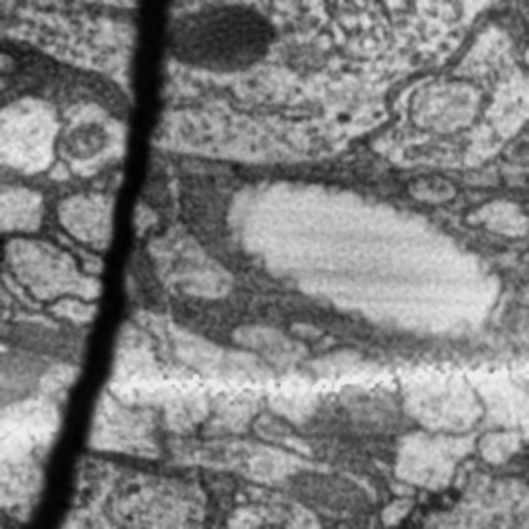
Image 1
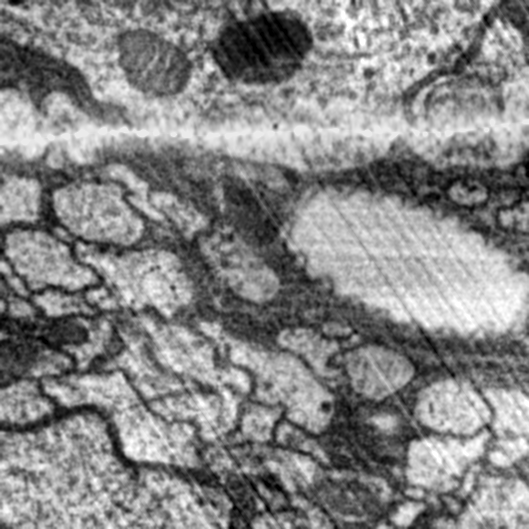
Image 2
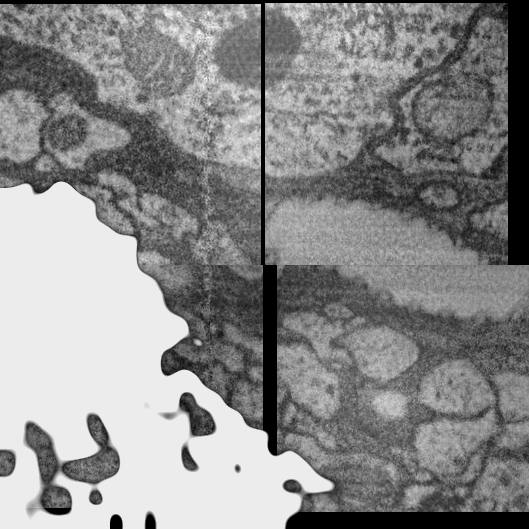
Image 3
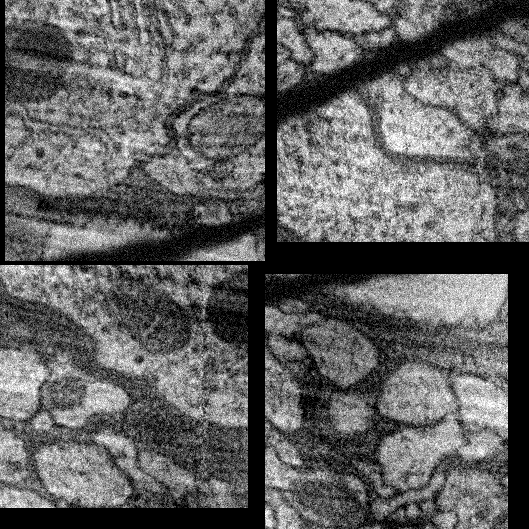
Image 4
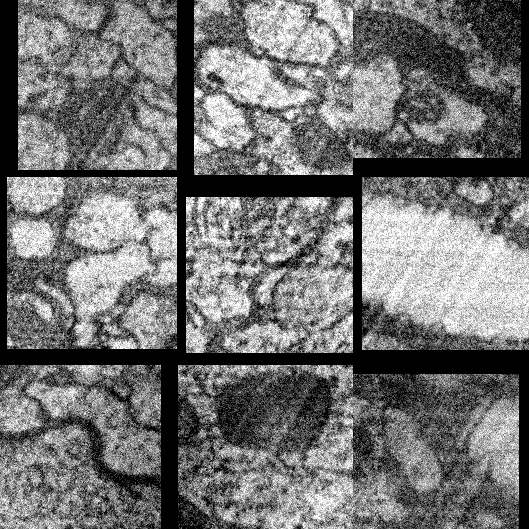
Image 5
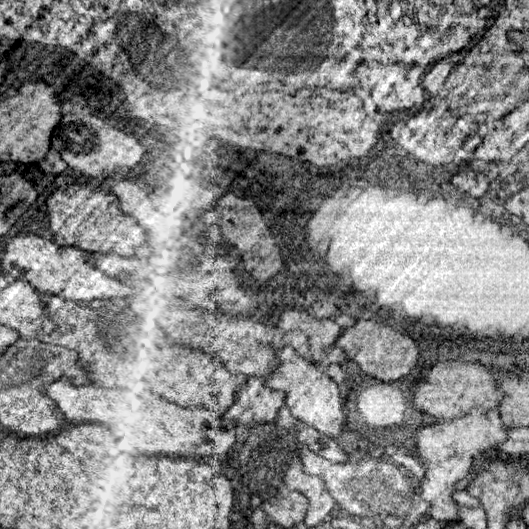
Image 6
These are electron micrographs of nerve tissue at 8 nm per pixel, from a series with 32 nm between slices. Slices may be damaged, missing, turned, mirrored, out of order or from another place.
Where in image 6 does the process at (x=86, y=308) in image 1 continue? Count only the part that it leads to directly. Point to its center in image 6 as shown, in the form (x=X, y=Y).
(x=17, y=305)

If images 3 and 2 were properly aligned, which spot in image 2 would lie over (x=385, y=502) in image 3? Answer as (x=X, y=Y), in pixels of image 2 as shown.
(x=382, y=519)

